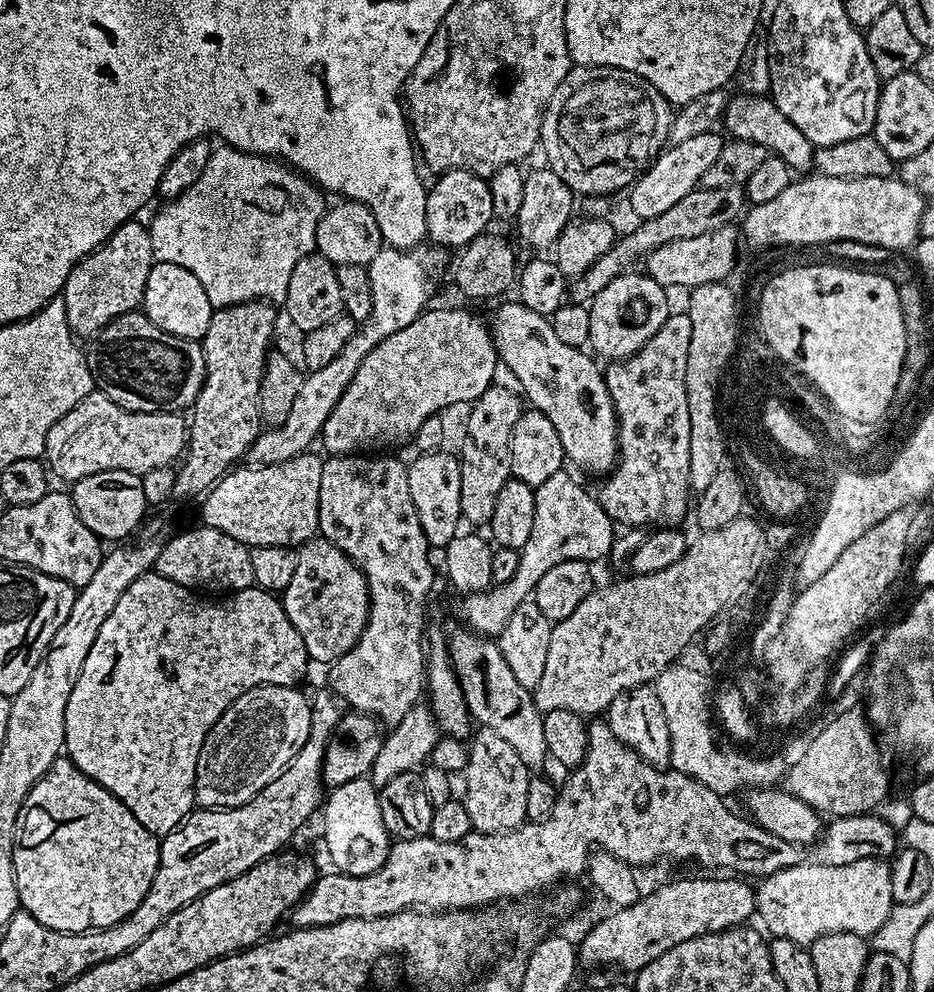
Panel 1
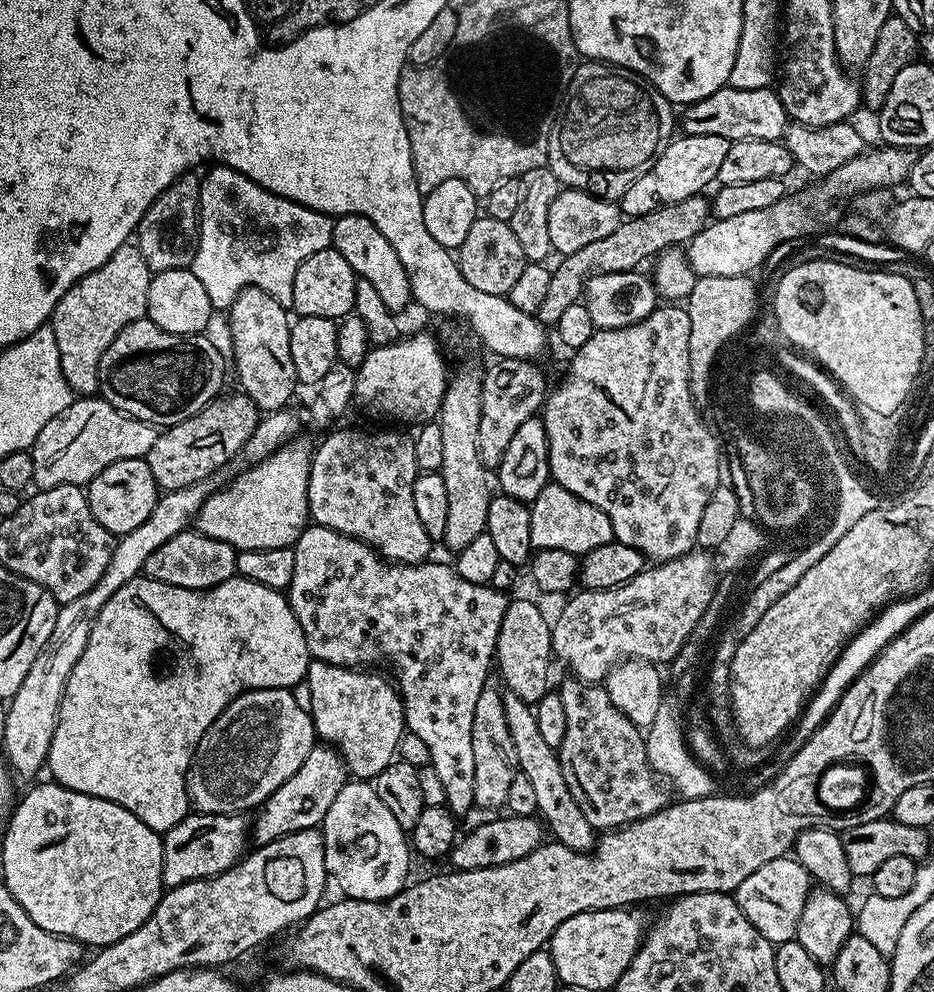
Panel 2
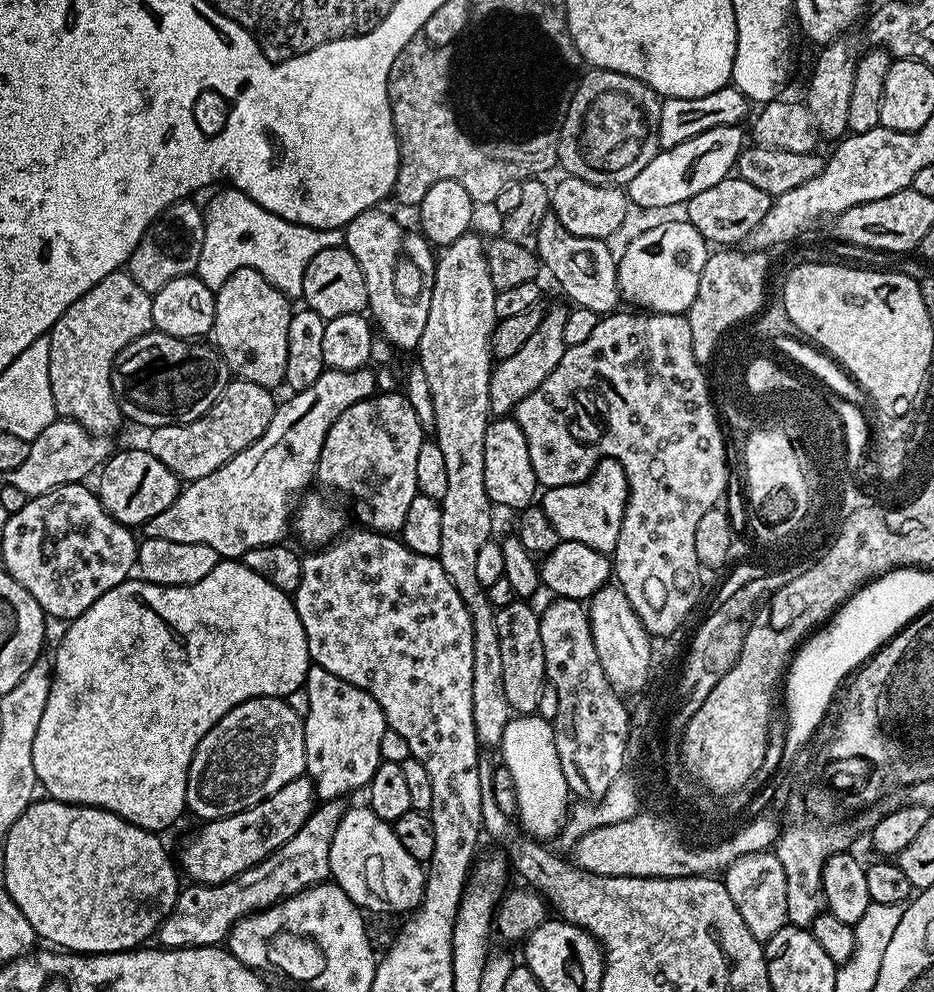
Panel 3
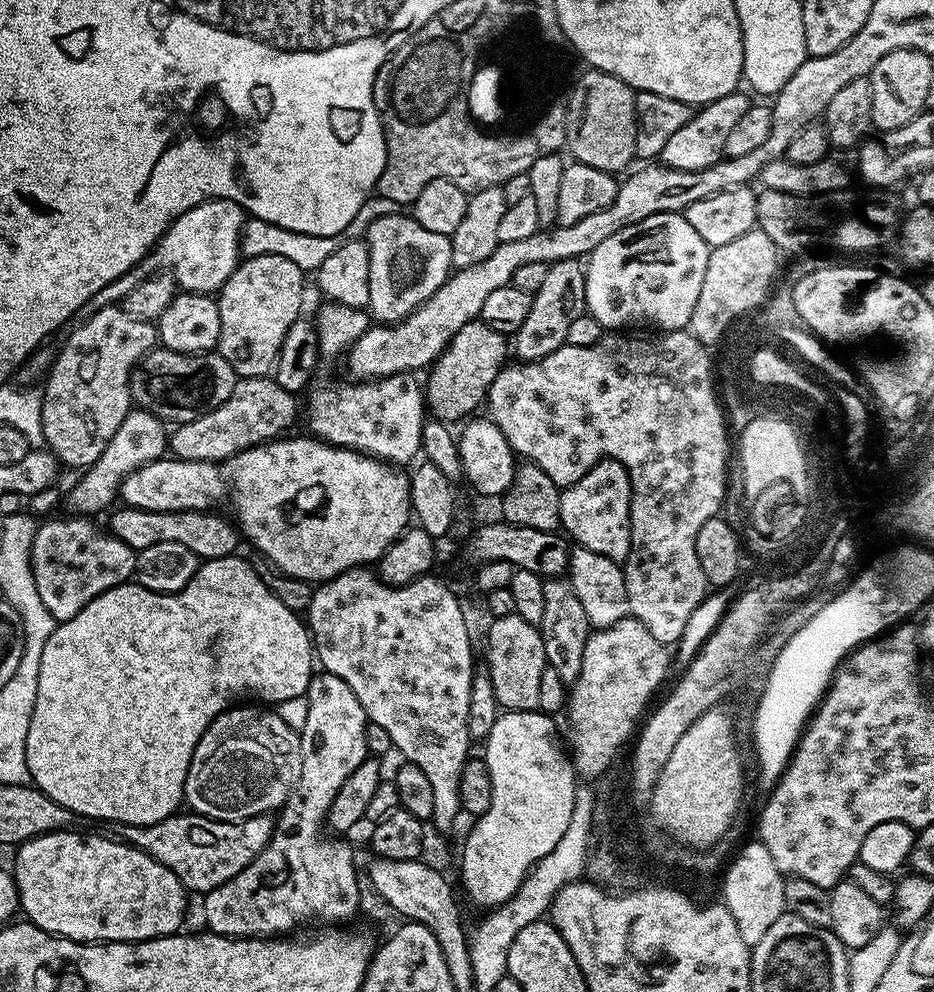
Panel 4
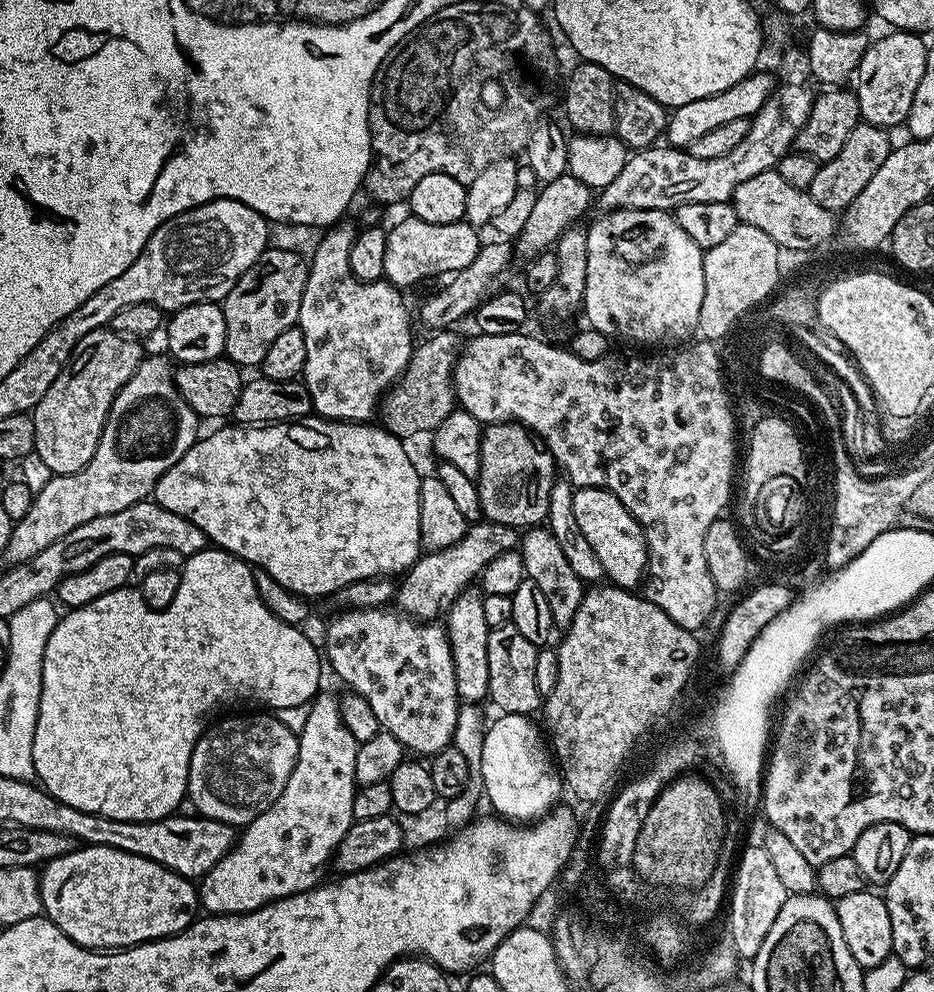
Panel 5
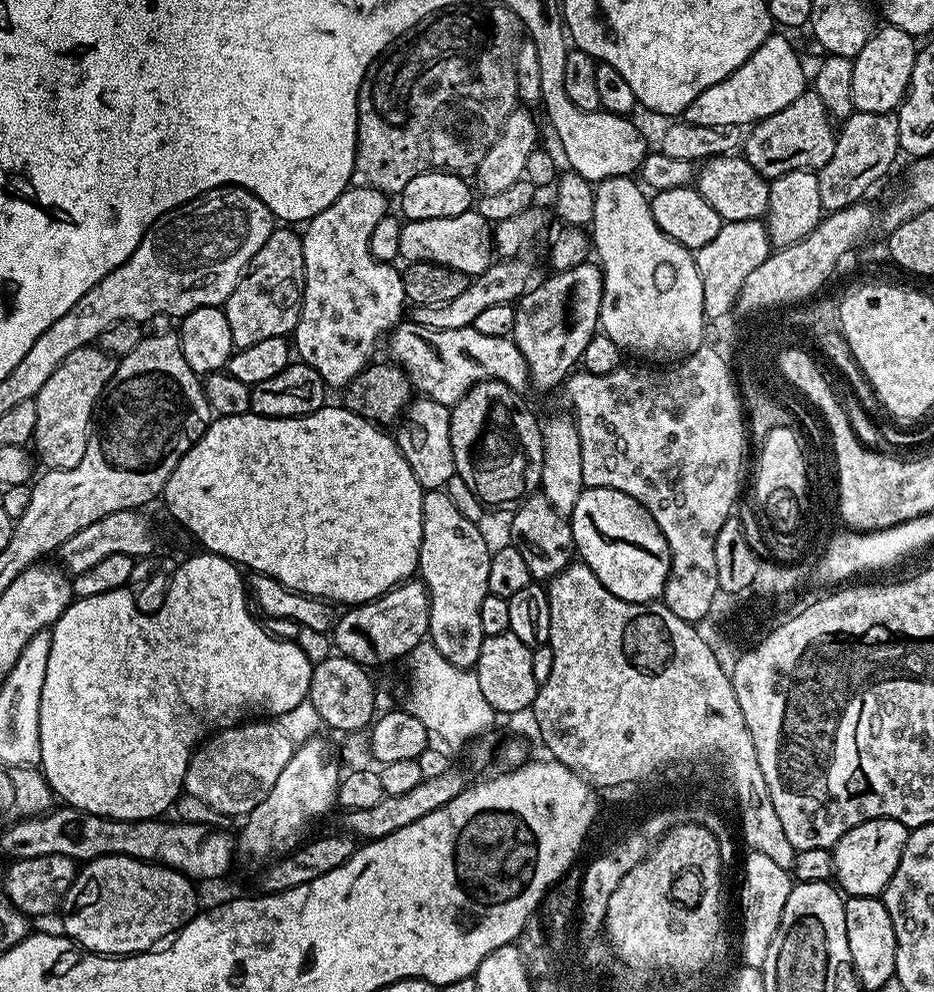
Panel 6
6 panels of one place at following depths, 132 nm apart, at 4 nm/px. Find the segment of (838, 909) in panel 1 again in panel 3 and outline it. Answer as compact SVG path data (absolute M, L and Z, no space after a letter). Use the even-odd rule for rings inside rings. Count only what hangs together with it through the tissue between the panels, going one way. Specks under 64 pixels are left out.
M767 851L739 856L723 873L722 879L730 898L734 898L734 906L738 906L738 914L742 914L742 922L746 922L754 938L767 942L786 927L786 874L782 874L782 862L778 862L775 854Z

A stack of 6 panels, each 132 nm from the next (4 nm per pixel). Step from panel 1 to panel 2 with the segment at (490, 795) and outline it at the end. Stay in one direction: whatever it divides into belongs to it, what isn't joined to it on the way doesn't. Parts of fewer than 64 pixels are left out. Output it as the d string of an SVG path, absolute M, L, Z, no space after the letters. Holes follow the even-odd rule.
M486 686L478 694L478 703L474 705L474 730L472 731L472 749L474 750L474 798L475 807L503 809L508 802L510 784L518 773L514 740L506 722L506 708L503 706L505 693L499 687Z

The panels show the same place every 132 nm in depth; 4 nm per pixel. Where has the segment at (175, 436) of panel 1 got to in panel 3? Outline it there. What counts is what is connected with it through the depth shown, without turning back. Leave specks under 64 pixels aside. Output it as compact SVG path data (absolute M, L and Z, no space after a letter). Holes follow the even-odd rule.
M58 418L36 440L30 443L30 454L18 470L7 473L7 483L13 484L29 498L41 496L58 486L79 484L87 481L88 475L95 473L110 455L109 441L86 431L78 422Z

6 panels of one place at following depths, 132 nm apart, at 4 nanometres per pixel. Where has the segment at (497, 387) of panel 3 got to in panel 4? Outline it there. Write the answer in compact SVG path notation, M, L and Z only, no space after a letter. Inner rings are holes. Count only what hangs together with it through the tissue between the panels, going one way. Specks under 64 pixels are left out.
M579 259L556 260L548 265L546 279L539 290L532 293L532 305L526 322L514 334L514 352L521 361L541 360L546 354L554 354L566 342L566 334L574 318L585 315L586 286L584 274L586 268Z

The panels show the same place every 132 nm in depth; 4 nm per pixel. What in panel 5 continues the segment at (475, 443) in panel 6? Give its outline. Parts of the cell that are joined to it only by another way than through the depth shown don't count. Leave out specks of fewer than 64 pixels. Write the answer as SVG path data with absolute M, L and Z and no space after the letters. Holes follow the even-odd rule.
M515 422L487 425L480 434L478 477L483 519L517 530L543 525L550 510L550 490L554 483L552 468L554 472L551 454L533 439L524 425Z

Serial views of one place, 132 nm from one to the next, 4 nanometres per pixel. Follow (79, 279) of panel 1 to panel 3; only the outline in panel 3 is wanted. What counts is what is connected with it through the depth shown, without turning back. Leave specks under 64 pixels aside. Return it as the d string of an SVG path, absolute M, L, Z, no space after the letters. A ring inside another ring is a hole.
M127 270L112 272L98 286L86 290L54 322L51 332L48 333L50 342L50 390L54 394L54 406L63 419L73 420L82 425L88 432L105 438L111 437L111 432L122 424L120 407L112 389L112 367L118 354L130 342L139 336L153 331L152 327L152 296L134 282L134 278Z

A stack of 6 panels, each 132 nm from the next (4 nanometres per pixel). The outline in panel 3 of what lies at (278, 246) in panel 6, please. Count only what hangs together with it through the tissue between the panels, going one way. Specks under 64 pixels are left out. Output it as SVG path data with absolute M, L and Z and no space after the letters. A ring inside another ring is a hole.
M253 268L234 270L220 288L215 289L216 309L212 323L211 339L220 357L226 362L229 373L237 380L254 382L263 388L279 389L286 374L286 342L290 334L290 318L294 311L287 296L282 295L274 285L266 282L262 274Z

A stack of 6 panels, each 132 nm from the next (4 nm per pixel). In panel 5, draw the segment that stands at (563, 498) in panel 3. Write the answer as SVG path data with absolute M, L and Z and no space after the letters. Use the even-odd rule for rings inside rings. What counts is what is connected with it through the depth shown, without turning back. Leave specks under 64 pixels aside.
M577 488L574 491L574 518L578 518L578 527L582 534L586 534L586 542L594 546L594 554L598 554L598 562L602 562L605 577L617 588L635 589L646 576L648 547L642 526L632 517L630 510L626 510L617 496L605 488Z

